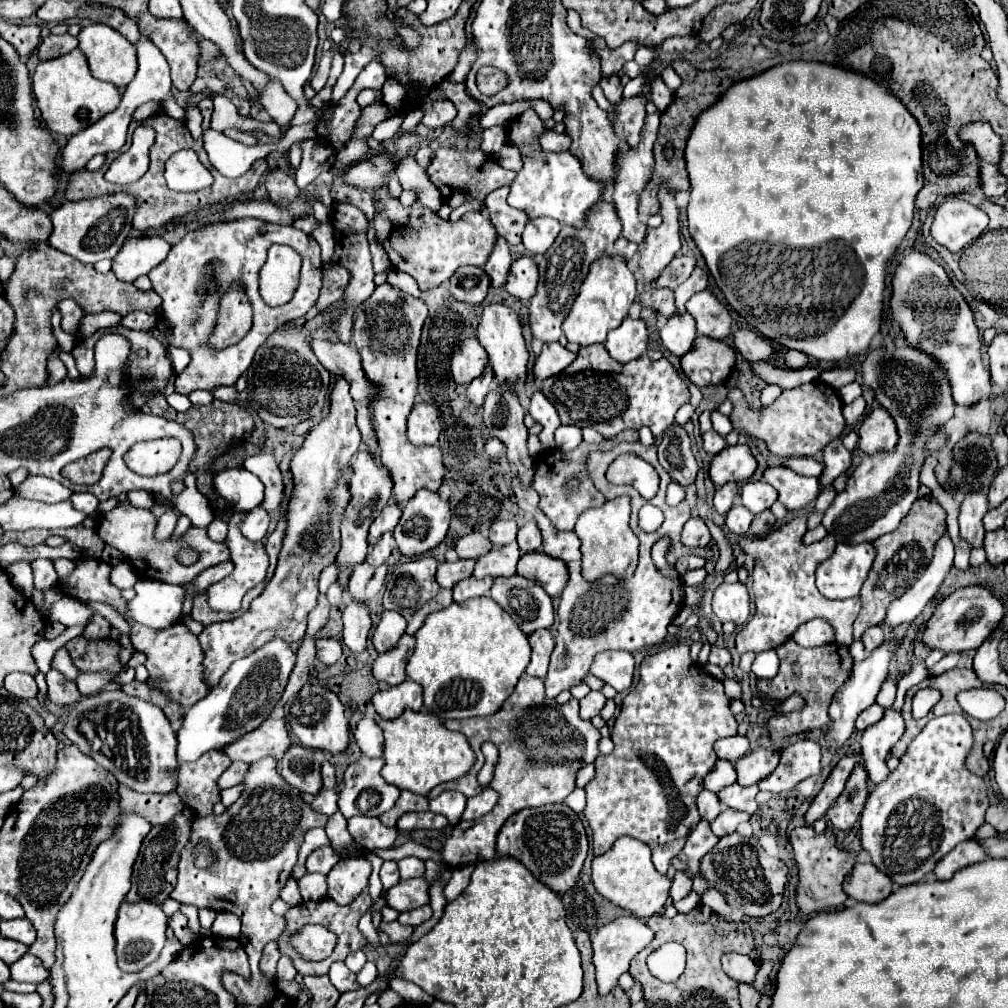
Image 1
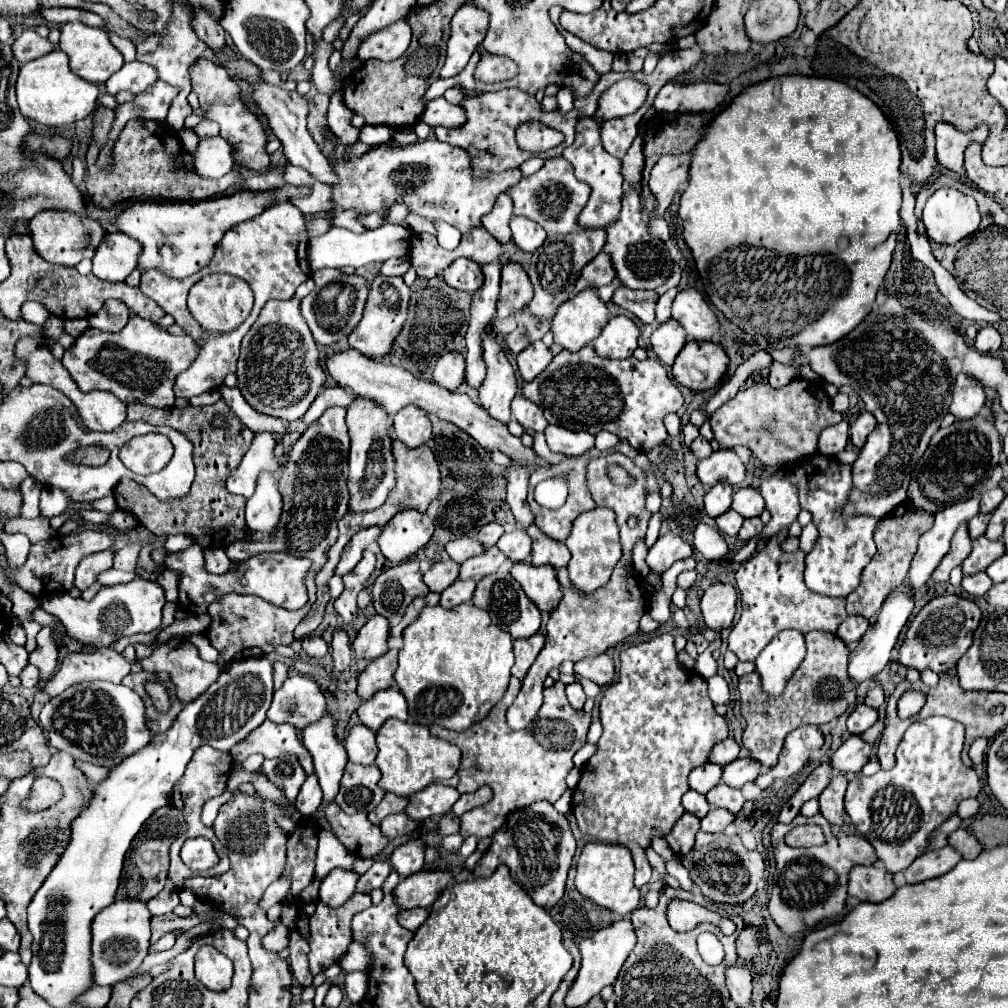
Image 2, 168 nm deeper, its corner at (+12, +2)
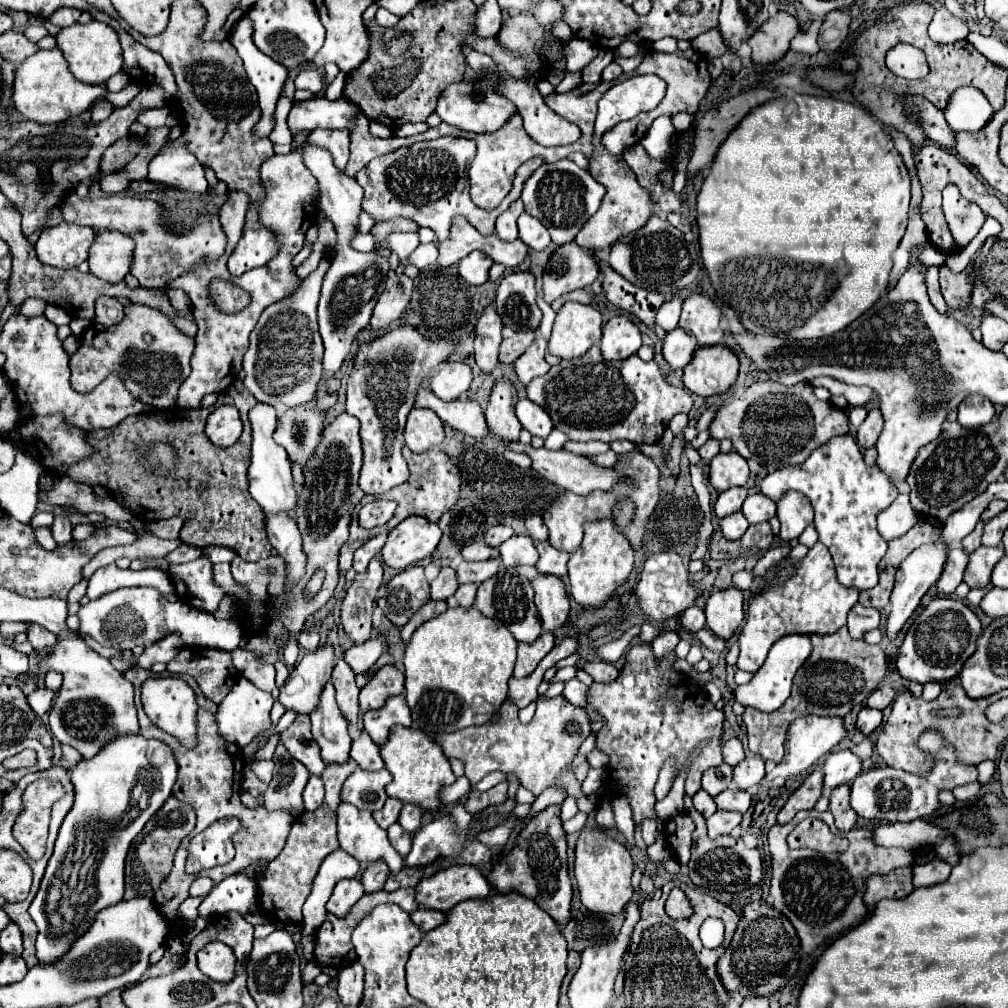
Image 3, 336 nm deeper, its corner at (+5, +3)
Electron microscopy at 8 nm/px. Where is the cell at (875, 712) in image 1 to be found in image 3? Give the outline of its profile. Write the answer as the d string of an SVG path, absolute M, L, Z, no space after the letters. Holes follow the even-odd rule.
M865 706L865 708L859 712L859 716L857 716L857 728L859 728L865 736L869 736L875 728L879 728L879 724L881 724L881 710L875 710L875 708Z

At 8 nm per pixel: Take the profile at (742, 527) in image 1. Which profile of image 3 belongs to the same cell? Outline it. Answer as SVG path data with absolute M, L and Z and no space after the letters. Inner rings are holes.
M741 512L729 514L727 518L721 520L721 530L723 530L725 538L729 538L729 540L739 540L747 528L749 528L749 522Z

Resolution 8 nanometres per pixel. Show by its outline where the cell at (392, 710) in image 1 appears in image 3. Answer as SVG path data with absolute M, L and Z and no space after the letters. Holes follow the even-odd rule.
M391 696L391 700L387 700L387 704L383 708L365 712L363 716L363 724L365 724L365 732L377 742L377 744L385 744L389 728L395 724L401 726L411 726L413 718L411 718L411 708L407 706L405 698L399 696Z

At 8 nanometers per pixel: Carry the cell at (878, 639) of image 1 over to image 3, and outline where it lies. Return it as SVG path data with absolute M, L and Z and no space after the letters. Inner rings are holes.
M855 604L849 612L849 618L847 618L847 628L849 628L851 638L859 640L865 632L869 632L873 628L879 628L879 618L881 618L879 610Z

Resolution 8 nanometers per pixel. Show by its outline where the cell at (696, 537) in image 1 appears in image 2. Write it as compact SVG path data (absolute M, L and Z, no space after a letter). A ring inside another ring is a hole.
M666 533L650 547L646 565L648 565L650 573L662 575L674 561L690 557L690 555L692 555L692 547L682 537Z

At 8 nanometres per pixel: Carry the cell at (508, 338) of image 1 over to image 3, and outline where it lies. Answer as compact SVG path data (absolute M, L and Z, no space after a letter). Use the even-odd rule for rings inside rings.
M503 374L497 376L485 416L487 416L491 432L503 440L519 440L521 424L515 416L517 400L519 396L515 386Z

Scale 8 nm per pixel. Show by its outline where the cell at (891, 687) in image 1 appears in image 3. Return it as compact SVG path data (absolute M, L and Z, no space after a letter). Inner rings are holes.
M881 686L881 688L877 688L877 690L867 698L867 706L869 706L869 708L883 710L883 708L887 708L887 706L893 704L893 698L895 698L895 690L889 688L889 686Z

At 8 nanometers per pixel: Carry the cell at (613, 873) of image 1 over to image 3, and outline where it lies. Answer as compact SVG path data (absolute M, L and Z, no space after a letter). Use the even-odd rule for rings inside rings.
M601 828L581 830L575 848L575 880L581 894L581 902L587 910L607 912L607 914L623 912L633 896L633 886L631 886L633 870L635 862L625 844L617 842L611 834L607 834Z

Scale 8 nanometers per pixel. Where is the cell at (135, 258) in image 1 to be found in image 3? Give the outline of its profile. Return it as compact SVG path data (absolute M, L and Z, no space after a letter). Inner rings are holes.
M97 232L97 238L89 250L89 268L95 276L121 282L131 270L131 256L135 242L121 232Z

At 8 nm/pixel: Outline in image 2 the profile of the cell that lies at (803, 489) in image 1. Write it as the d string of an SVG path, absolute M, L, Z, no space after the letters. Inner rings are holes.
M770 473L762 479L760 493L766 501L766 509L772 515L770 523L764 527L760 535L764 539L770 539L796 521L800 513L800 503L796 497L796 489L792 489L792 483L784 477L778 477L776 473Z

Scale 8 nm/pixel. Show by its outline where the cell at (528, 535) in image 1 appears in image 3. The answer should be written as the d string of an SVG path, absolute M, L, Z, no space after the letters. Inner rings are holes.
M513 536L511 540L503 542L499 546L501 560L505 566L521 566L529 564L533 566L537 562L537 548L535 542L529 536Z

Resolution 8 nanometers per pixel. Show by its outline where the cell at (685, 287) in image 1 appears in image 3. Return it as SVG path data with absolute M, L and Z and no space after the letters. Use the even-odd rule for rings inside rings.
M673 296L671 300L667 300L661 308L659 308L659 312L657 312L657 324L665 330L665 332L669 332L669 330L673 330L675 326L677 326L677 322L679 322L679 312L681 312L681 296Z

